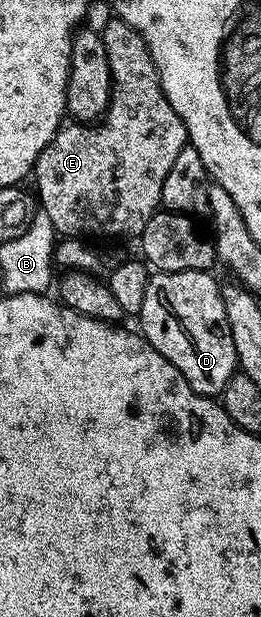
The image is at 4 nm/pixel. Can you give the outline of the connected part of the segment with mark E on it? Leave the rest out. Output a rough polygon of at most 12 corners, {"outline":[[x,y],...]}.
{"outline":[[141,34],[31,175],[58,236],[140,237],[189,134]]}

